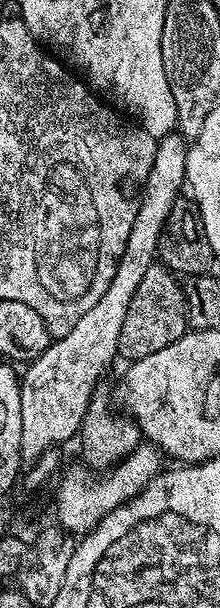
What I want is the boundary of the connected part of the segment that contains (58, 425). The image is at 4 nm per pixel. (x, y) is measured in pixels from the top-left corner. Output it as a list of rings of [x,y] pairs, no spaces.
[[[178,133],[166,135],[158,140],[155,145],[153,157],[153,169],[149,169],[149,177],[143,186],[143,194],[139,201],[137,217],[133,221],[133,229],[129,229],[129,241],[125,241],[125,253],[121,253],[117,273],[113,273],[113,281],[109,281],[109,289],[105,294],[65,337],[54,340],[41,357],[32,359],[26,364],[22,372],[19,392],[21,393],[21,445],[19,457],[24,464],[36,463],[46,450],[58,448],[66,439],[74,440],[79,433],[79,427],[89,405],[92,395],[96,394],[95,382],[103,375],[103,370],[111,361],[119,355],[119,338],[121,337],[121,325],[125,322],[125,312],[129,310],[129,301],[133,301],[133,293],[137,293],[137,285],[141,285],[141,277],[145,277],[146,270],[156,266],[159,238],[163,232],[165,221],[169,217],[169,209],[173,209],[175,202],[181,198],[181,192],[185,187],[186,177],[186,153],[188,140]]]

